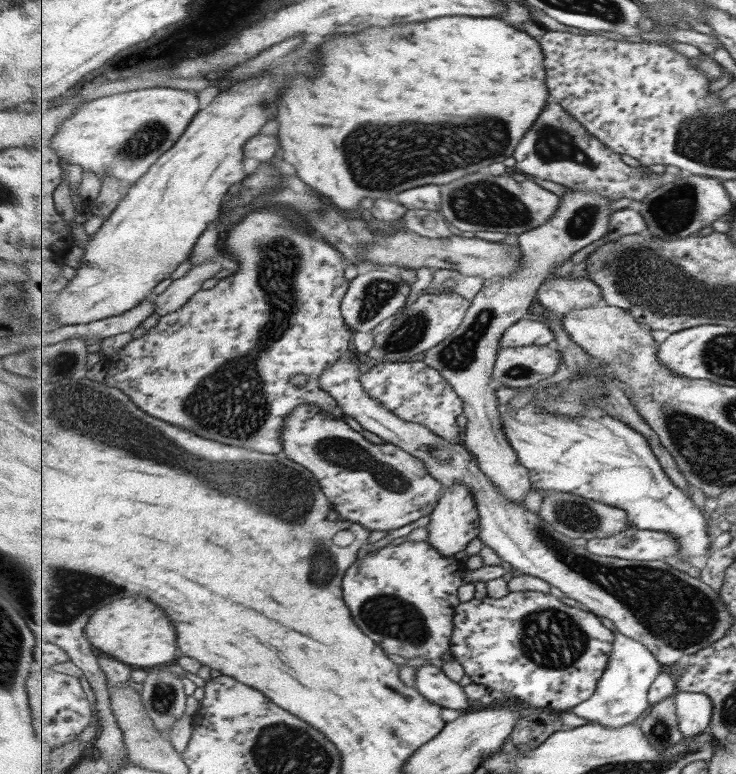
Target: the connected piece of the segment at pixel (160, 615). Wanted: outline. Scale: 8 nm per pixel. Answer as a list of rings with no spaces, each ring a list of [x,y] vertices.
[[[131,596],[119,600],[115,604],[107,604],[95,616],[91,616],[86,626],[86,637],[95,648],[96,652],[105,653],[133,668],[141,666],[144,670],[152,666],[165,666],[179,658],[175,638],[177,632],[165,612],[149,602],[143,596]]]

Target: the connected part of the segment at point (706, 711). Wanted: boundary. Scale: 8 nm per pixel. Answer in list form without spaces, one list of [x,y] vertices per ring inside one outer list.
[[[681,691],[676,694],[676,705],[679,728],[684,738],[709,730],[714,718],[714,701],[707,693]]]

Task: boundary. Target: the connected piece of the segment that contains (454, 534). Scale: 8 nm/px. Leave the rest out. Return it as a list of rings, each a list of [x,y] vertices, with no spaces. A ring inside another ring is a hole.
[[[461,483],[455,487],[445,488],[442,498],[430,515],[430,521],[426,528],[429,531],[428,541],[438,548],[443,556],[453,557],[453,554],[465,550],[467,544],[478,538],[482,531],[481,515],[471,487]]]

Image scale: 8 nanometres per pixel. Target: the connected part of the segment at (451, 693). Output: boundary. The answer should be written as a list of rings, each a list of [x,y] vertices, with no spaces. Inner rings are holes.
[[[421,665],[415,674],[416,688],[435,704],[442,705],[445,710],[469,708],[469,698],[463,685],[453,682],[438,666]]]

